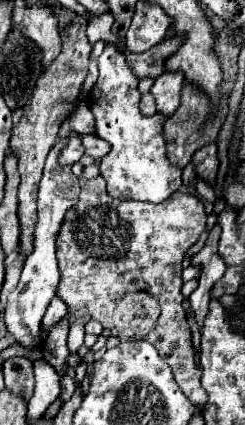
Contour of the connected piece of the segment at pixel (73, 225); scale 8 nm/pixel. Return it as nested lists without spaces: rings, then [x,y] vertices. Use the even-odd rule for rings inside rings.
[[[92,178],[86,180],[80,192],[80,200],[74,208],[68,210],[64,224],[60,228],[58,240],[56,240],[56,256],[60,266],[60,284],[58,284],[58,296],[68,304],[70,312],[70,324],[76,322],[80,316],[90,314],[94,320],[98,320],[104,328],[112,328],[112,310],[116,302],[126,292],[134,290],[146,290],[152,296],[160,298],[160,326],[152,330],[152,338],[148,338],[150,344],[156,346],[158,354],[166,360],[166,364],[172,368],[172,374],[182,388],[182,392],[198,406],[204,406],[208,402],[208,394],[200,384],[202,368],[196,362],[196,352],[192,346],[192,332],[186,322],[186,312],[182,306],[182,258],[188,252],[190,246],[194,246],[202,232],[206,228],[206,212],[198,196],[176,192],[166,202],[150,204],[150,202],[136,202],[136,200],[116,200],[108,196],[104,178]]]

